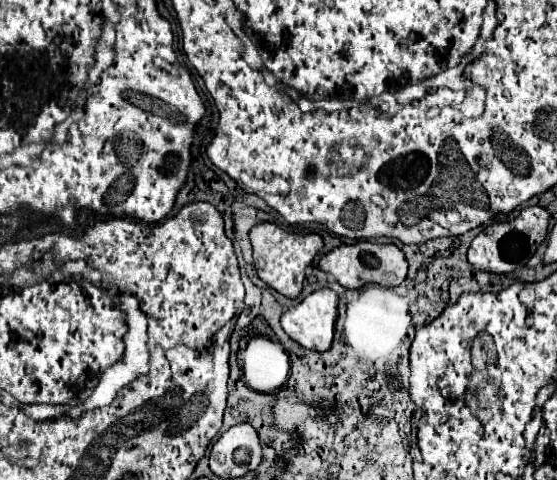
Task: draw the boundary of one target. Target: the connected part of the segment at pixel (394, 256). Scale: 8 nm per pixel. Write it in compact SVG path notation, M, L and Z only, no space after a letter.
M355 241L353 245L341 245L341 247L335 247L333 251L325 253L319 259L319 269L335 275L335 279L347 289L357 289L365 283L395 287L395 285L401 285L407 277L407 259L405 259L403 251L393 243Z

